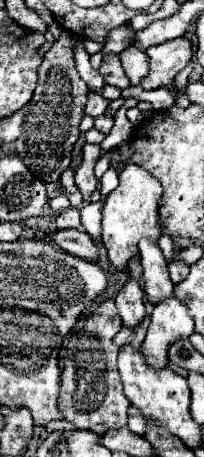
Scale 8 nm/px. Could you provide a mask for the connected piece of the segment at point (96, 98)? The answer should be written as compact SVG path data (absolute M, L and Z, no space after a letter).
M91 91L91 93L89 93L89 101L87 101L85 113L91 115L91 117L99 117L99 115L105 113L107 105L109 105L109 101L101 95L101 91Z

